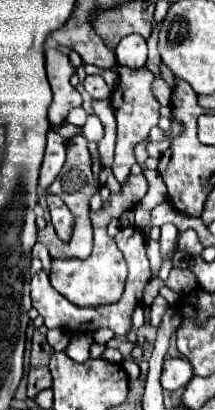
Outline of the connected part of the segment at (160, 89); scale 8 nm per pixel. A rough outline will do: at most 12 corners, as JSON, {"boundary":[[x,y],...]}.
{"boundary":[[155,78],[153,94],[161,106],[169,104],[171,88],[163,78]]}

